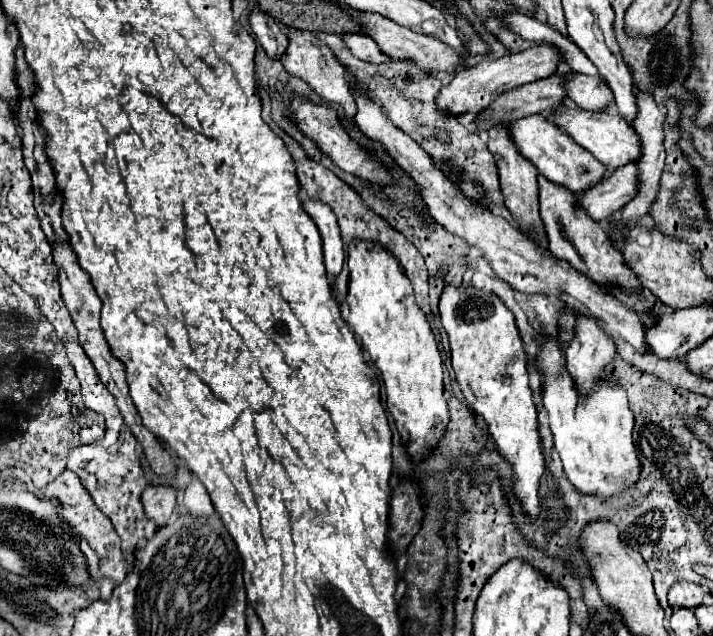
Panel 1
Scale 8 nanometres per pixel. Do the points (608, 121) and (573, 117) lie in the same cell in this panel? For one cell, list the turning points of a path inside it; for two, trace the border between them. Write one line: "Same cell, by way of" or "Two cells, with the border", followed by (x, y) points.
Same cell, by way of (608, 123)

